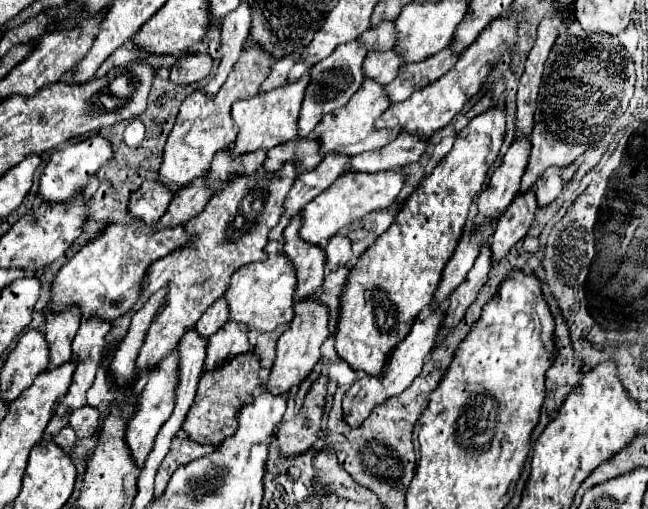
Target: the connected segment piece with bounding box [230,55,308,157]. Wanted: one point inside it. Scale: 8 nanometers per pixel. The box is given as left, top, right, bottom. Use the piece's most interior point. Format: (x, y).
(269, 119)

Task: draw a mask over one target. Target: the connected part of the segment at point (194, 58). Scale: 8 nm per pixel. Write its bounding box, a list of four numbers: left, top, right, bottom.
[170,53,212,85]

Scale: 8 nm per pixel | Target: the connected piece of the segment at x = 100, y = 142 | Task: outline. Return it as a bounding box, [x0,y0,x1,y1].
[40,137,112,203]

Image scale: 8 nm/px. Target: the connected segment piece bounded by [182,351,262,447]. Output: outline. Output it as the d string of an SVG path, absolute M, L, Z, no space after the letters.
M248 351L242 355L236 355L232 361L224 363L216 371L202 373L198 391L196 391L196 399L194 399L194 403L186 415L184 427L182 427L192 441L218 447L224 439L234 435L234 431L238 429L238 411L244 405L248 405L254 399L254 395L260 393L262 381L258 379L258 369L260 369L258 355L254 351Z

